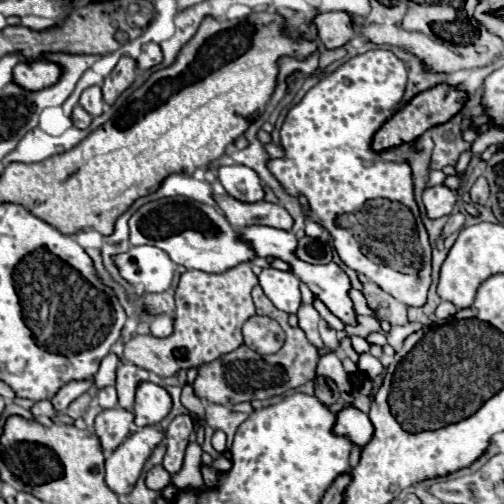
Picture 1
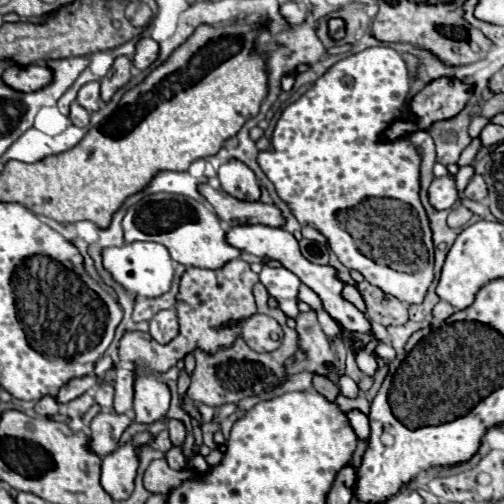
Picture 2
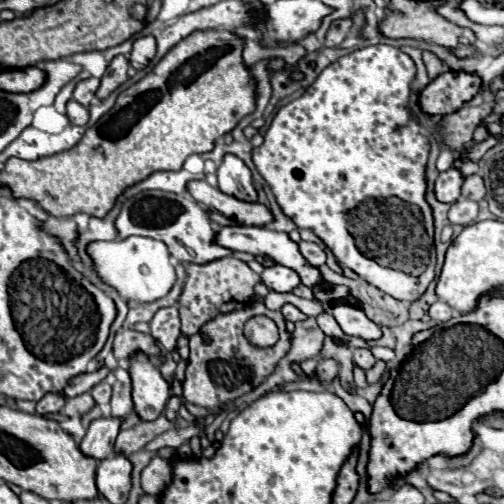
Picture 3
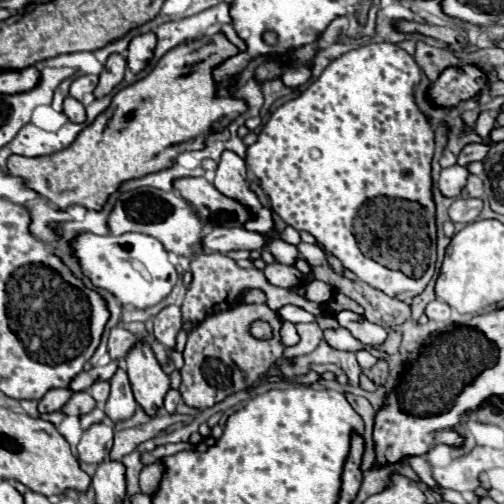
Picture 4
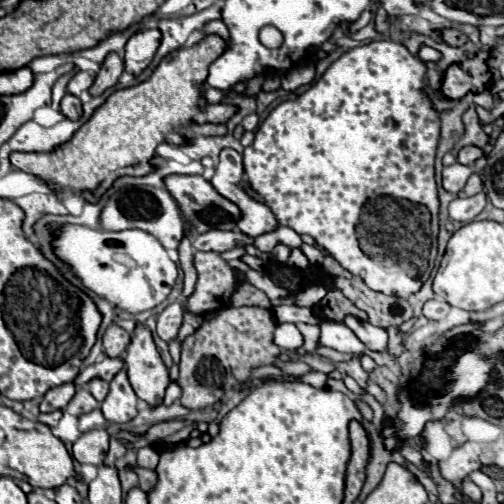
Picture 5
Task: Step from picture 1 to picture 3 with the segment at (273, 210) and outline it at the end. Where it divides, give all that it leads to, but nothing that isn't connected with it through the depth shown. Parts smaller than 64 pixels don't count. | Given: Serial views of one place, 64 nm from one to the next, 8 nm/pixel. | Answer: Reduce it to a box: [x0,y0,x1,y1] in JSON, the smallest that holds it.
[186,180,272,226]

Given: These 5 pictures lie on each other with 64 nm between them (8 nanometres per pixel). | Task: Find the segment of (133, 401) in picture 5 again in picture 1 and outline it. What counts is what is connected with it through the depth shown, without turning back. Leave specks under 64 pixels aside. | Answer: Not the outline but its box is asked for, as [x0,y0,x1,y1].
[116,364,148,410]

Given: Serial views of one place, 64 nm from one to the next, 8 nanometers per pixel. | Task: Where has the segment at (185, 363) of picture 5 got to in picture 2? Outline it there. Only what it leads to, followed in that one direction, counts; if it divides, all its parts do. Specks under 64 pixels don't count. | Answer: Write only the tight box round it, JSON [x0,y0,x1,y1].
[186,284,298,408]

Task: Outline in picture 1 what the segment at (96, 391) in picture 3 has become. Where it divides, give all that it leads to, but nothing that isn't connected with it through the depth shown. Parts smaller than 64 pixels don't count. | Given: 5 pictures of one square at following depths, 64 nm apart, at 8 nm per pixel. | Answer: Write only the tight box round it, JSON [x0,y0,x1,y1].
[98,386,118,408]

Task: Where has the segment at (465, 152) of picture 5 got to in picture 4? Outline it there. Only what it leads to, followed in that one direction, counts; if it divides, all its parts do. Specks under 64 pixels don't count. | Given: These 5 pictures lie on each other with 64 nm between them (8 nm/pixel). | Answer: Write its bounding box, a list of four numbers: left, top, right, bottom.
[458,142,490,166]

